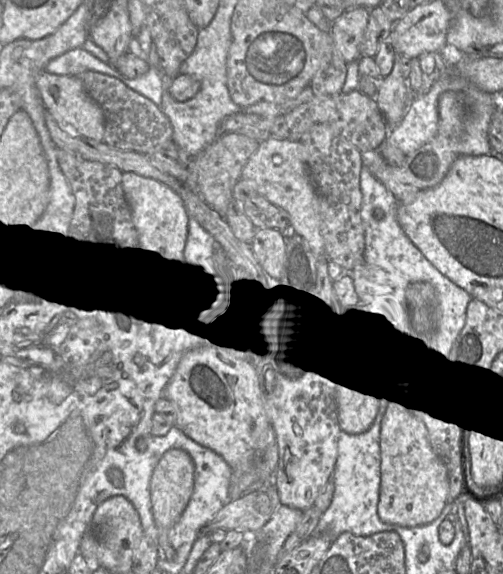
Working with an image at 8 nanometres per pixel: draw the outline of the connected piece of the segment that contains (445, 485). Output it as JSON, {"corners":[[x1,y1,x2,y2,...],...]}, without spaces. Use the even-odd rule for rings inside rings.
{"corners":[[392,399,380,428,380,519,402,527,429,524,440,516,449,493,448,471,431,446,423,422,400,400]]}

